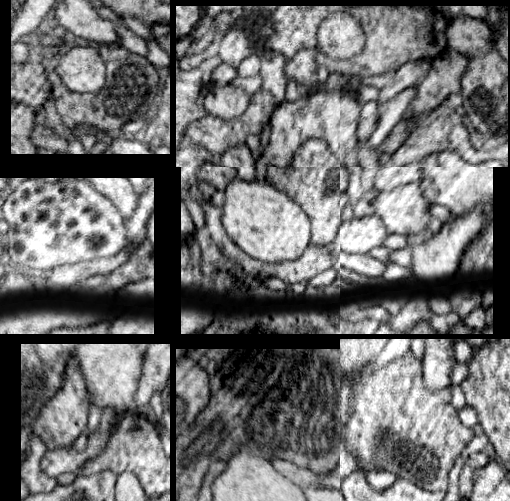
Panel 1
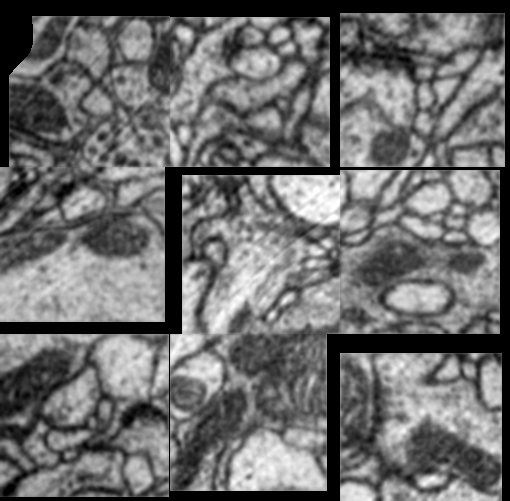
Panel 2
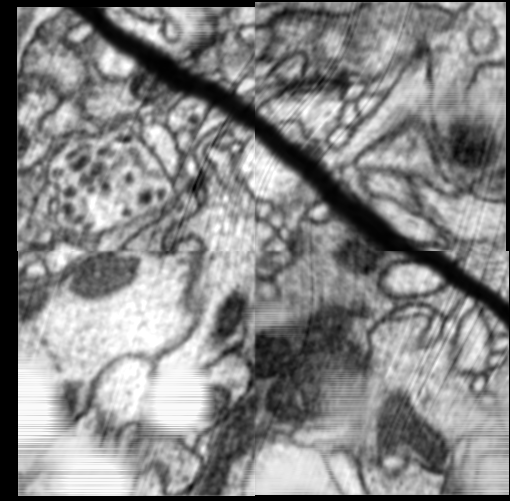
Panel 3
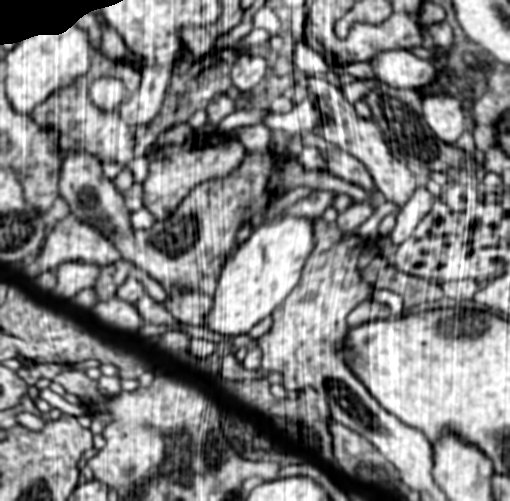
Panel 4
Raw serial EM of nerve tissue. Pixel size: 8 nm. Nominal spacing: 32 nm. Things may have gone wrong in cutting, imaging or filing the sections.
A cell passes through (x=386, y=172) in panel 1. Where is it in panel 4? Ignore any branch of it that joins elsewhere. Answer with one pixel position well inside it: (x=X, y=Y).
(x=74, y=277)

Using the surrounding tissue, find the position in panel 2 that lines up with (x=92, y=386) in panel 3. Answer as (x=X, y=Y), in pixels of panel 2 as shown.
(x=91, y=349)

